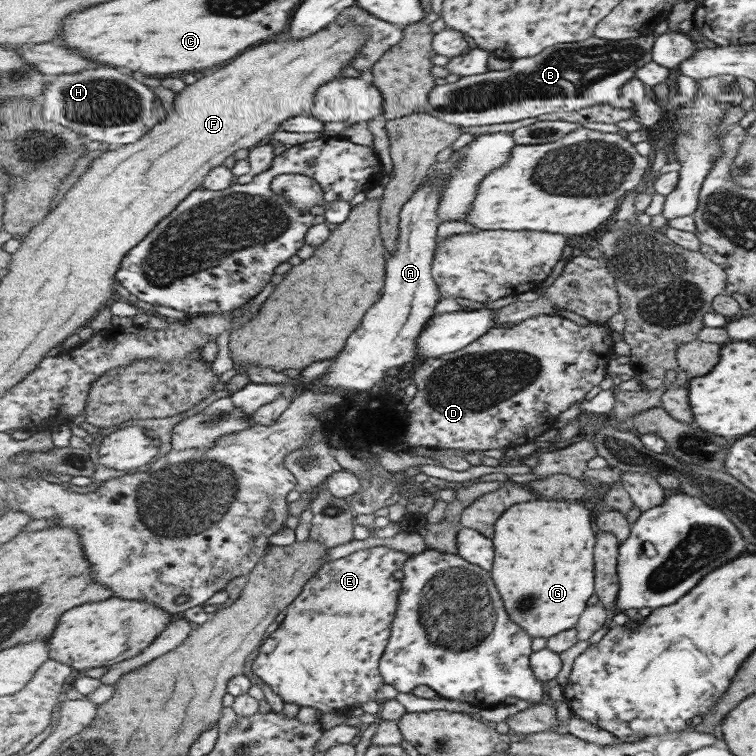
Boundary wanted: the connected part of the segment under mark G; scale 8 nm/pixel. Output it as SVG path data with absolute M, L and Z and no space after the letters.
M539 498L513 505L503 513L495 530L495 570L493 578L503 594L503 604L511 620L522 626L532 638L548 640L557 633L575 627L582 617L589 598L596 594L595 542L597 533L591 526L591 510L577 501Z

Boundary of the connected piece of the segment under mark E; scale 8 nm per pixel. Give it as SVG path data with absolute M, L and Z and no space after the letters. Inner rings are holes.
M371 546L367 549L355 550L354 553L345 557L327 561L304 586L301 596L287 608L287 620L281 624L281 628L278 627L273 633L268 635L267 641L262 645L262 649L258 651L257 657L252 664L254 675L260 677L263 683L267 684L283 703L293 703L299 708L303 706L311 707L321 712L321 714L335 713L341 708L353 707L353 704L361 707L366 702L373 701L378 703L381 701L379 688L386 683L380 670L380 663L393 633L394 620L396 614L398 614L400 594L402 594L402 579L393 578L393 574L397 570L403 571L406 562L411 557L411 553L398 551L390 546Z

